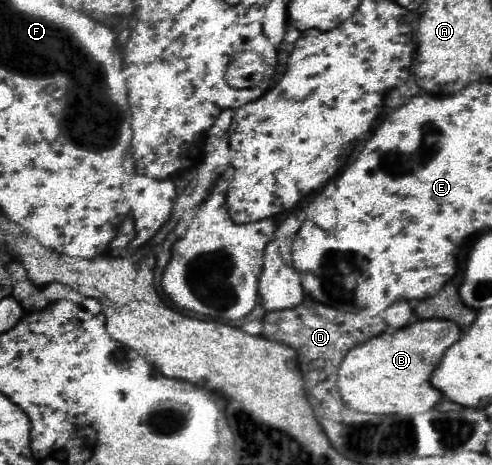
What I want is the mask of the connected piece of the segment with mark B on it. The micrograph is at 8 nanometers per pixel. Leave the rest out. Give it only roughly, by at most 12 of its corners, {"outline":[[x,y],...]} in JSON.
{"outline":[[415,320],[347,350],[341,400],[359,412],[431,410],[451,320]]}

